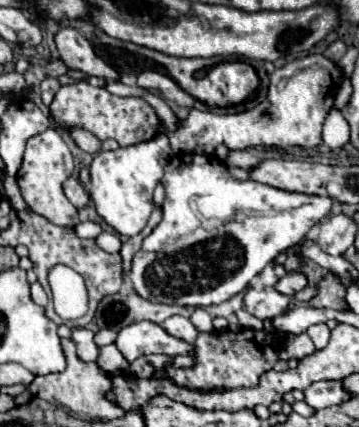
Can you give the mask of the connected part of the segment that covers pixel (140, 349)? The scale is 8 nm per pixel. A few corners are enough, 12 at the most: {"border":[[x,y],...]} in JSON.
{"border":[[135,322],[115,344],[129,362],[145,354],[193,354],[155,322]]}

